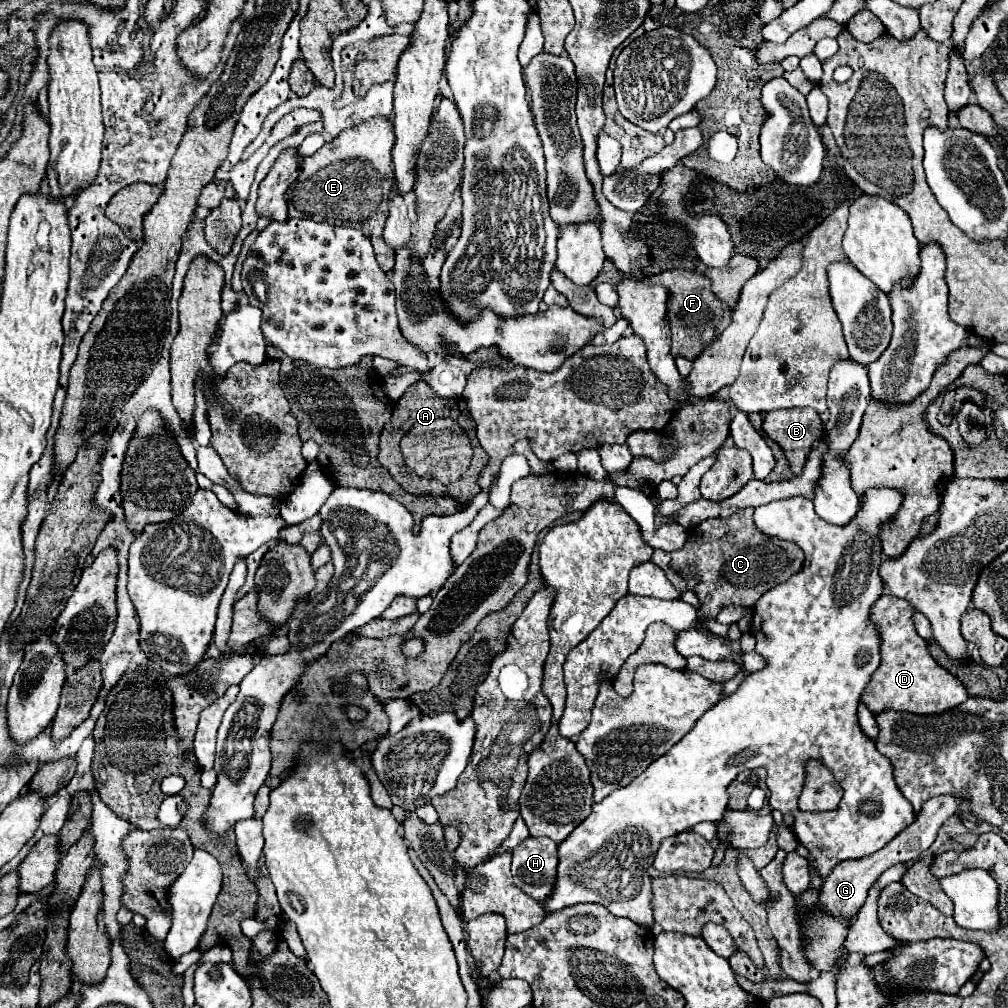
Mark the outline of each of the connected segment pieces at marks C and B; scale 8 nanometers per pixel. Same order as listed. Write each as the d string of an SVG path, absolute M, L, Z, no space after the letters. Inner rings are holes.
M744 508L726 520L704 520L700 532L692 532L686 544L672 552L670 568L672 572L680 572L680 568L694 572L698 578L694 594L700 602L696 614L698 620L710 620L726 606L752 608L764 592L786 582L794 572L798 572L802 560L804 552L796 544L758 532L752 522L752 508Z
M814 408L772 410L764 416L764 432L782 450L794 474L802 472L810 448L822 438L822 420Z

